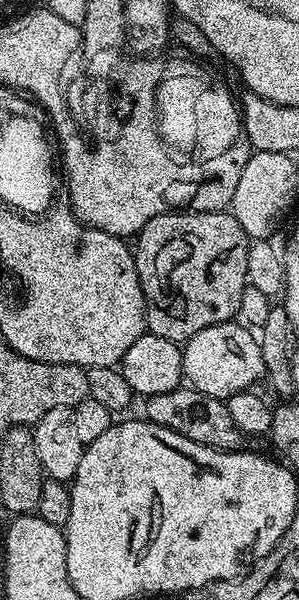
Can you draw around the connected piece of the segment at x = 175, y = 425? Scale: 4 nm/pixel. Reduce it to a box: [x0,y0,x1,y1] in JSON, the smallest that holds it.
[142,385,246,451]

